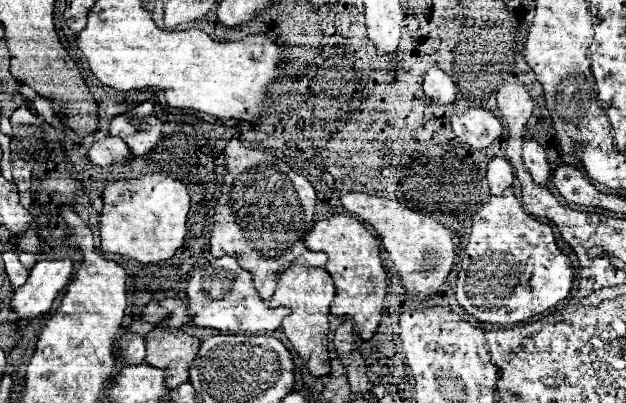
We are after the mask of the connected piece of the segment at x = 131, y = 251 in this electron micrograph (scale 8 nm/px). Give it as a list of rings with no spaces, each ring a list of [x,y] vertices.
[[[149,173],[141,179],[115,181],[105,187],[101,211],[101,249],[131,257],[143,265],[171,259],[183,247],[189,213],[189,193],[181,181],[161,173]]]

